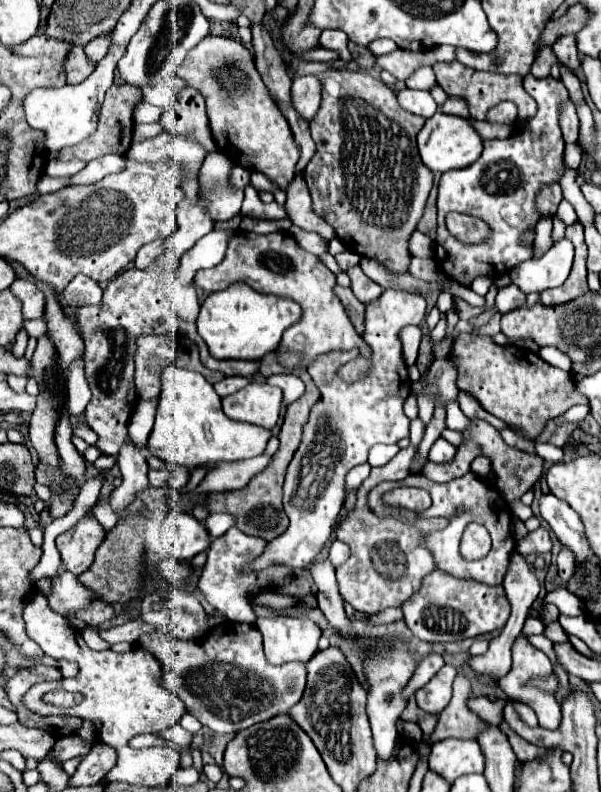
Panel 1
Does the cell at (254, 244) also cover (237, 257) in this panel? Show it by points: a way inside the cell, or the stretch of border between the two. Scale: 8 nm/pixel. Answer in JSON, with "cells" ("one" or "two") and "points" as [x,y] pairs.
{"cells":"one","points":[[245,249]]}

